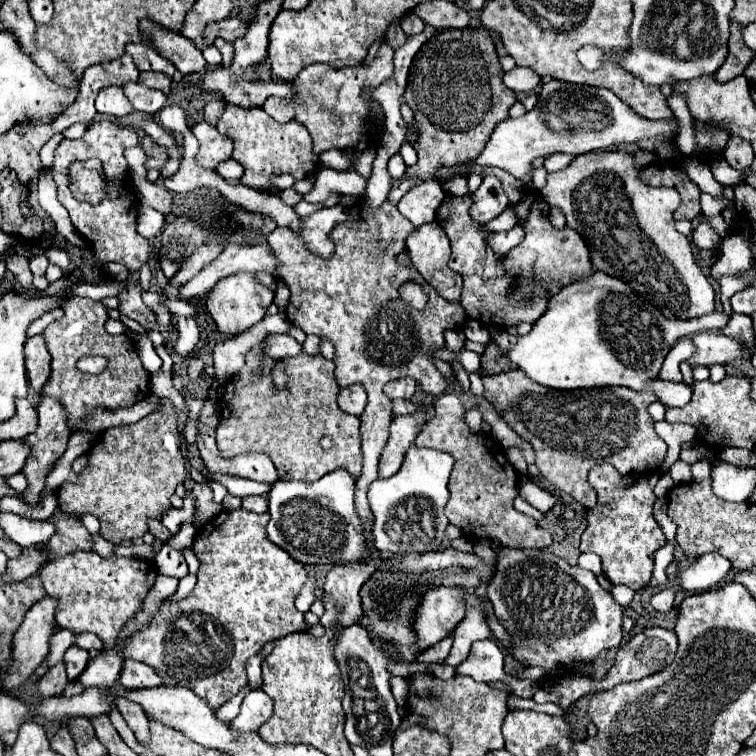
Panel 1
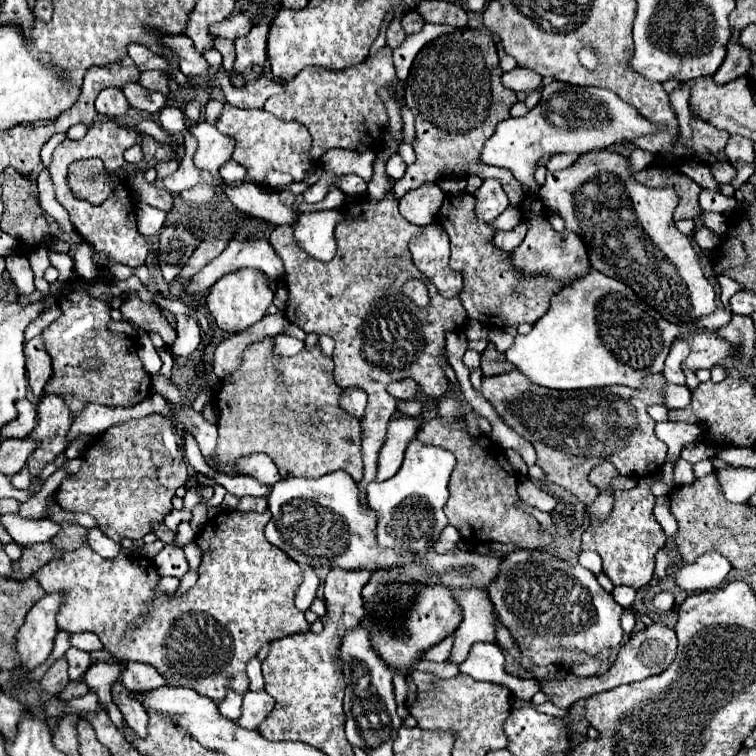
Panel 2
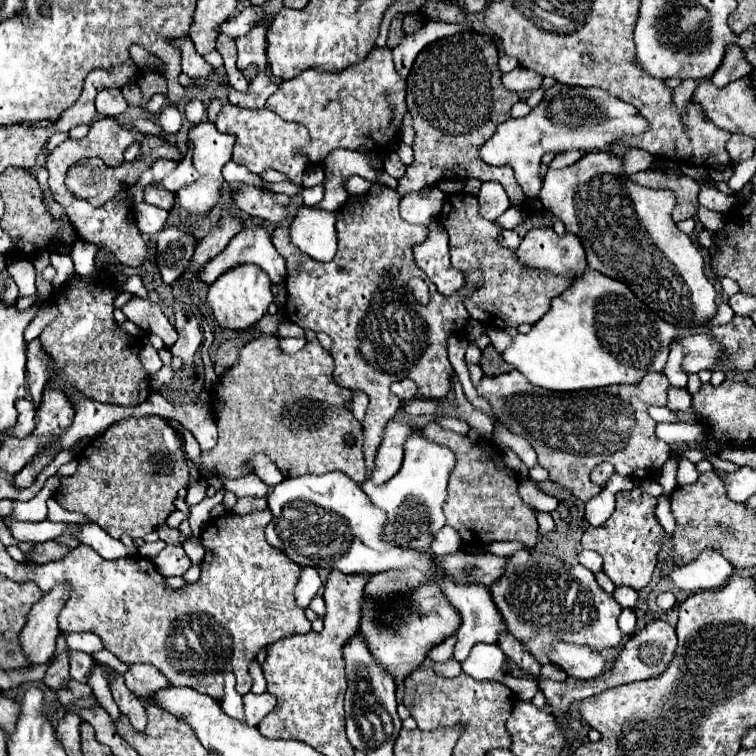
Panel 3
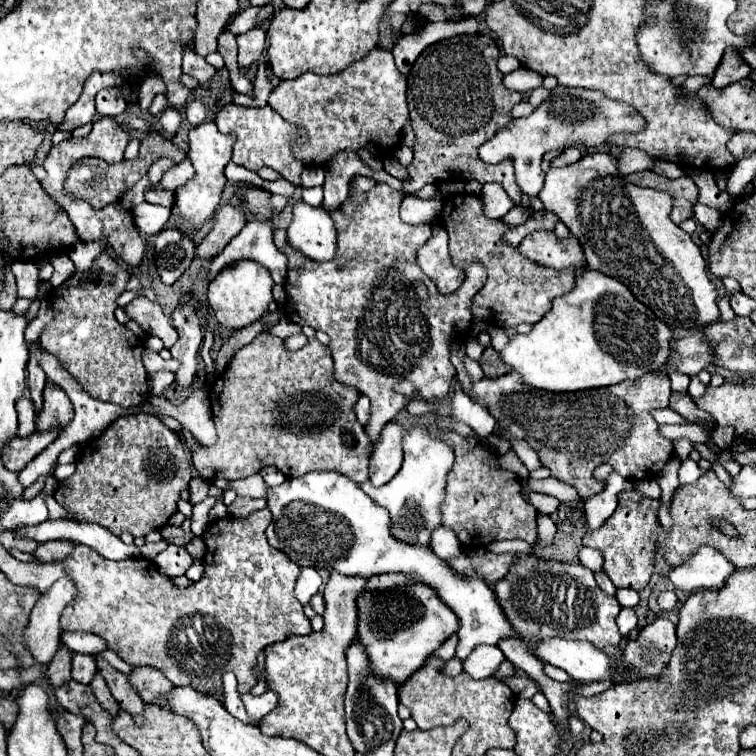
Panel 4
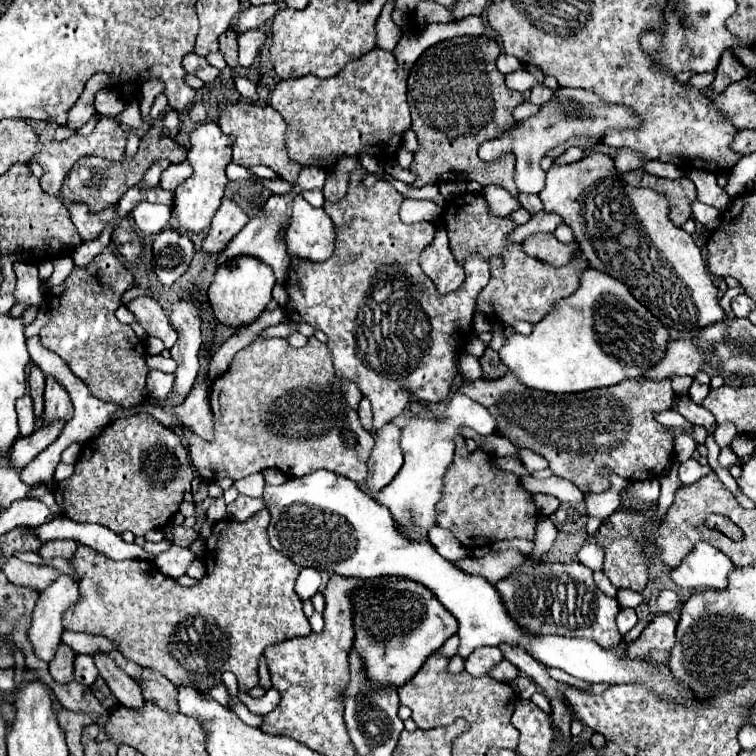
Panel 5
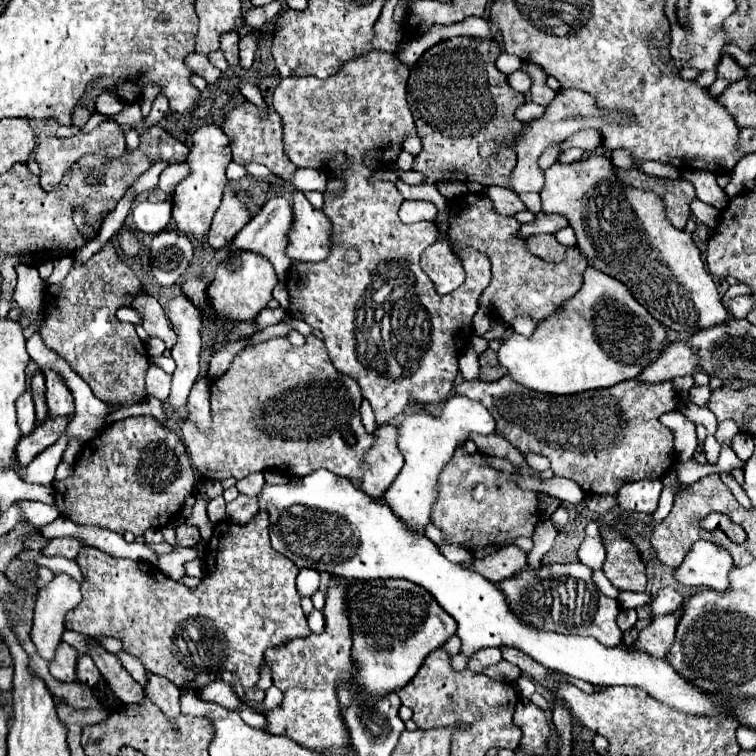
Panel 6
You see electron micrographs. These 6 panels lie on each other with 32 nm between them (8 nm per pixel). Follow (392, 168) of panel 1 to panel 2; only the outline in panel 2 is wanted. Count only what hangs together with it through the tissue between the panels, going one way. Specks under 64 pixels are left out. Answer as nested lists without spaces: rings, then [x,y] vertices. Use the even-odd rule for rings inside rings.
[[[394,154],[394,156],[388,160],[388,164],[386,164],[386,172],[388,172],[388,176],[394,178],[394,180],[400,180],[400,178],[404,176],[404,172],[406,172],[406,164],[402,162],[400,154]]]

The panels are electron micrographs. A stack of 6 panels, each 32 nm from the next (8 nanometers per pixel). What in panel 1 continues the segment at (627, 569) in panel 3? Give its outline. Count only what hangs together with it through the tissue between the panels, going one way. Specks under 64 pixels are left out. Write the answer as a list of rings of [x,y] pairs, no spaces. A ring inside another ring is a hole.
[[[610,464],[596,466],[588,474],[588,482],[596,490],[598,506],[602,508],[586,512],[588,526],[582,532],[580,552],[598,554],[602,558],[602,572],[612,584],[624,584],[630,590],[640,590],[648,586],[652,578],[654,552],[666,544],[664,532],[652,516],[652,506],[656,500],[652,488],[658,478],[658,474],[648,474],[634,484],[626,484]]]

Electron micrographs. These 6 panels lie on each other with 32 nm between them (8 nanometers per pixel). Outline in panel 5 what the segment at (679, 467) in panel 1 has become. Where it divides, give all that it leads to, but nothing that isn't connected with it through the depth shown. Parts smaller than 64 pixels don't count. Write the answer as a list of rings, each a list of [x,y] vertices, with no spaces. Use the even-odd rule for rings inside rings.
[[[686,460],[680,466],[680,482],[682,484],[694,484],[696,480],[700,480],[702,476],[706,476],[708,472],[712,472],[710,466],[700,466],[696,460]]]

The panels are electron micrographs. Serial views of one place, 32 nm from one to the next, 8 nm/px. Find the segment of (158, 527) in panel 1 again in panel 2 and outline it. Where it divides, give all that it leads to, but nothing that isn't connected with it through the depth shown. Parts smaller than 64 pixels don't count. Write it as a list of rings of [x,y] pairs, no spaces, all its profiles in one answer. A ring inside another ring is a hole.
[[[156,522],[156,524],[152,524],[152,532],[158,536],[158,540],[162,540],[164,544],[172,544],[174,542],[174,538],[176,538],[176,534],[174,532],[170,532],[164,524],[160,524],[160,522]]]

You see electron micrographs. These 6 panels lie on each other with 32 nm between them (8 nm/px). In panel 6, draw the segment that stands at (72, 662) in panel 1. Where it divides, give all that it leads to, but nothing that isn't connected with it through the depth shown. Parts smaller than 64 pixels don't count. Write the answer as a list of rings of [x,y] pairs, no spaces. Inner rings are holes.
[[[82,654],[76,662],[76,680],[86,684],[86,686],[94,686],[102,680],[96,664],[92,662],[92,658],[88,654]]]

